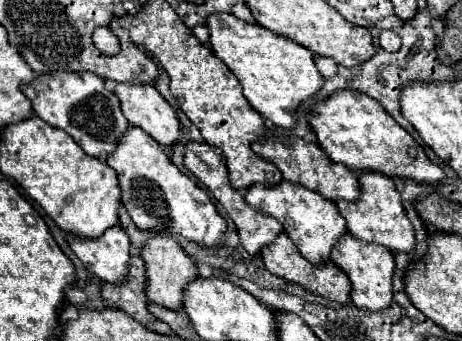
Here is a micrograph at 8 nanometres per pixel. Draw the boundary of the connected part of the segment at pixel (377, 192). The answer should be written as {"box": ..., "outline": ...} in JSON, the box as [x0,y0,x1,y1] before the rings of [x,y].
{"box":[335,172,415,252],"outline":[[[359,172],[359,186],[361,186],[361,196],[353,202],[349,200],[335,200],[337,210],[347,222],[347,230],[351,236],[363,240],[363,242],[375,242],[381,244],[389,250],[399,250],[399,252],[409,252],[415,246],[415,234],[411,228],[411,222],[407,220],[401,204],[401,196],[389,176],[383,176],[379,172]]]}

